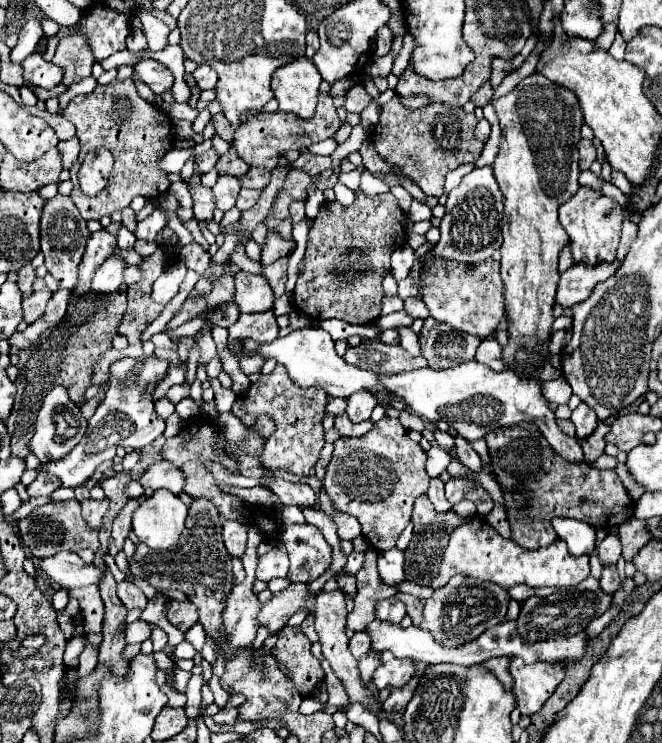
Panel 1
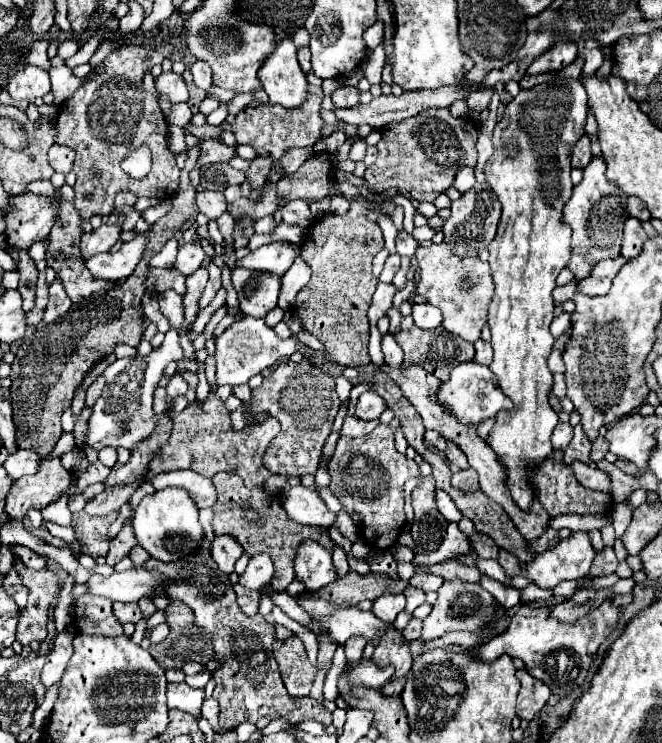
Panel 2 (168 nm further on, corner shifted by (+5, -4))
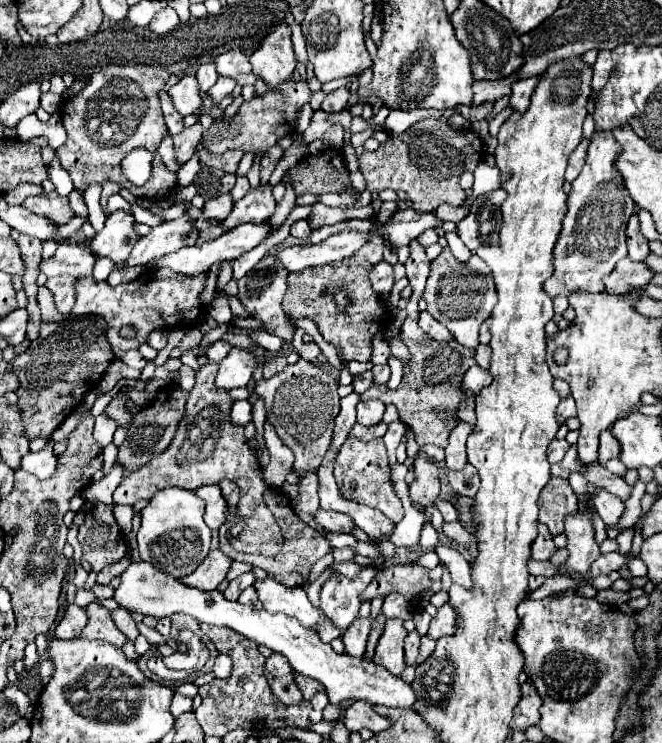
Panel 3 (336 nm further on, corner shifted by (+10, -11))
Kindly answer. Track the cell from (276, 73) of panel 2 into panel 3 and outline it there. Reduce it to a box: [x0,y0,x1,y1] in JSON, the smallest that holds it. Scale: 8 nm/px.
[250,23,296,89]

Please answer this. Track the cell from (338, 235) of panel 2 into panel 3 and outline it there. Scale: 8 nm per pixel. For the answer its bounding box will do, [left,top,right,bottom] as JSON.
[284,235,386,361]

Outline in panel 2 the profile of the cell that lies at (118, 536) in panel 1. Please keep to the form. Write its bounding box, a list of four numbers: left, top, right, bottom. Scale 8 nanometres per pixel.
[107,524,137,566]

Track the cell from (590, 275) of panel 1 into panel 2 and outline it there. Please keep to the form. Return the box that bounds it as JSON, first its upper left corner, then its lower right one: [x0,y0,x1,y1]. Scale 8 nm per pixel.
[579,256,627,296]

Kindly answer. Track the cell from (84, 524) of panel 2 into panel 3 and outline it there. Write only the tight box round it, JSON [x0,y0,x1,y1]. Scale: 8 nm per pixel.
[78,503,126,571]

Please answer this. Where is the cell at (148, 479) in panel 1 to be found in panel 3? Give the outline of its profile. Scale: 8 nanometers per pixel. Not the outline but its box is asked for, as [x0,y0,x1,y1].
[194,485,226,529]

